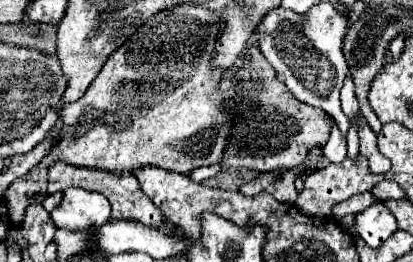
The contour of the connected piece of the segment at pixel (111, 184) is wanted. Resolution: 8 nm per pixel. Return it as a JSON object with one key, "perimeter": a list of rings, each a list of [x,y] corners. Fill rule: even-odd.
{"perimeter":[[[63,159],[55,161],[49,167],[49,185],[47,185],[47,193],[53,191],[65,191],[69,187],[83,187],[89,191],[97,191],[101,195],[105,195],[111,203],[111,217],[113,219],[137,219],[143,221],[147,225],[165,225],[165,217],[161,215],[159,209],[155,209],[153,201],[143,193],[137,177],[133,177],[133,173],[125,171],[125,173],[113,173],[113,171],[103,171],[103,169],[91,169],[91,167],[77,167],[77,165],[69,165]]]}

